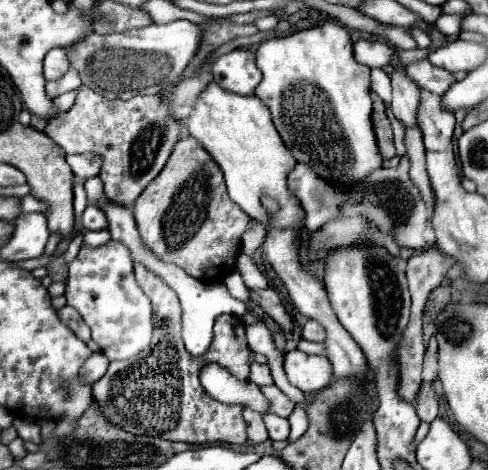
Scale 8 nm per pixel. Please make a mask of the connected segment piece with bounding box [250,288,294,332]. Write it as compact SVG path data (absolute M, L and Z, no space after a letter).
M266 288L266 290L260 290L260 292L250 292L250 294L252 294L252 302L256 306L260 306L266 312L266 316L270 316L284 332L292 332L294 322L288 316L284 304L280 302L280 296L272 288Z

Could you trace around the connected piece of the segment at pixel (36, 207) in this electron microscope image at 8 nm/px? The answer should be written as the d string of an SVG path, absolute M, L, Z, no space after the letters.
M22 196L20 200L22 200L22 212L44 212L46 210L46 204L38 202L32 196Z

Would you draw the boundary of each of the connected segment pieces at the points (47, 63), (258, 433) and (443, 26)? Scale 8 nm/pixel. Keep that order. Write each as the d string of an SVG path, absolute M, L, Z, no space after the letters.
M54 48L46 54L44 58L44 78L46 80L60 80L68 68L70 64L66 60L64 48Z
M244 408L244 422L246 422L246 434L248 434L248 442L252 444L262 444L268 440L268 432L262 420L262 414L254 412L252 408Z
M464 12L462 16L446 16L446 14L442 14L438 20L436 20L436 28L442 32L442 34L448 34L448 36L458 36L460 34L460 26L462 26L462 20L466 18L466 16L470 16L472 12Z

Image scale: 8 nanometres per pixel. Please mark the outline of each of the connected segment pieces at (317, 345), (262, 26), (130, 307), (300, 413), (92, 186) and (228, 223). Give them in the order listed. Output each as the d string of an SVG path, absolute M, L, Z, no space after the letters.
M300 340L300 342L298 342L298 350L306 352L306 354L326 356L326 346L324 346L324 342L308 342L308 340Z
M268 14L268 16L260 16L260 18L256 18L256 20L254 20L256 28L258 28L258 30L262 30L262 32L274 30L274 28L278 26L278 22L280 22L280 18L278 18L278 16L274 16L274 14Z
M110 240L110 244L98 246L98 248L86 248L86 244L80 248L78 256L68 264L68 282L66 282L66 300L70 306L74 306L84 322L92 330L92 340L102 348L106 358L110 360L128 360L136 356L140 350L144 350L150 344L152 338L152 308L150 300L144 296L144 292L138 288L134 274L132 274L132 256L130 250L124 248L122 242Z
M310 396L306 402L302 402L302 404L296 404L294 412L290 414L288 422L290 422L290 426L292 426L292 432L290 432L290 438L288 438L288 440L296 440L296 438L300 438L300 436L302 436L302 434L308 430L306 404L310 404L310 400L312 400L312 396Z
M90 176L84 180L84 188L86 188L86 194L88 194L88 200L90 202L96 202L104 196L102 192L102 180L98 176Z
M194 136L176 142L162 172L136 198L134 218L148 250L200 280L222 280L234 272L242 236L250 226L250 218L228 198L222 170Z

